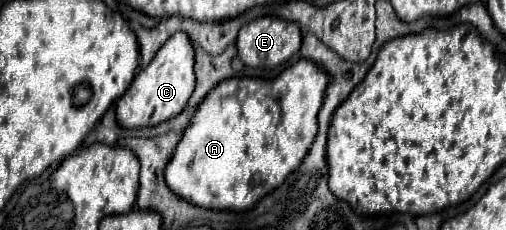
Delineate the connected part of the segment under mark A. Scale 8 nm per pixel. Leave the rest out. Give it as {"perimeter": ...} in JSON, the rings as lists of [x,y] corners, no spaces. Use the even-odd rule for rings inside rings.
{"perimeter":[[[299,58],[289,70],[273,80],[243,78],[219,82],[211,94],[199,104],[197,114],[183,132],[183,138],[167,164],[165,180],[183,200],[211,210],[245,210],[251,208],[271,190],[279,188],[285,178],[297,170],[317,136],[317,112],[323,104],[325,90],[331,84],[331,74],[305,58]]]}

